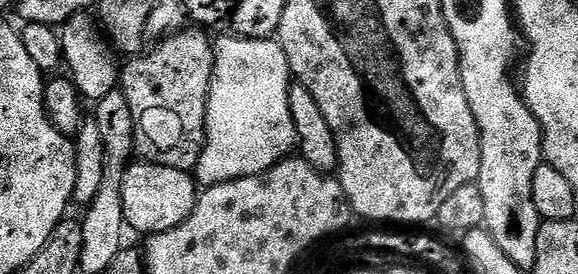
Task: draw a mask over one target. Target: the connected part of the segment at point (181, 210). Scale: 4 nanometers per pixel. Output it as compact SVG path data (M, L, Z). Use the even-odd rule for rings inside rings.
M132 163L124 175L124 219L141 235L153 235L180 227L192 215L200 186L187 170L153 163Z

